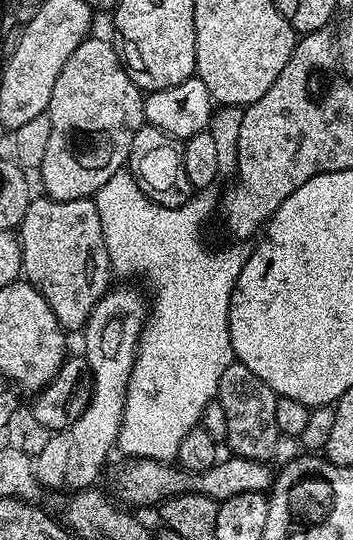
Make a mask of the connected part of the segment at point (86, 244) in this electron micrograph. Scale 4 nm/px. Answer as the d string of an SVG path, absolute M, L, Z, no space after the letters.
M34 196L21 220L19 240L24 280L47 299L47 307L55 311L62 329L84 330L91 311L95 311L99 299L111 288L109 256L96 200L84 197L56 201L53 197Z

